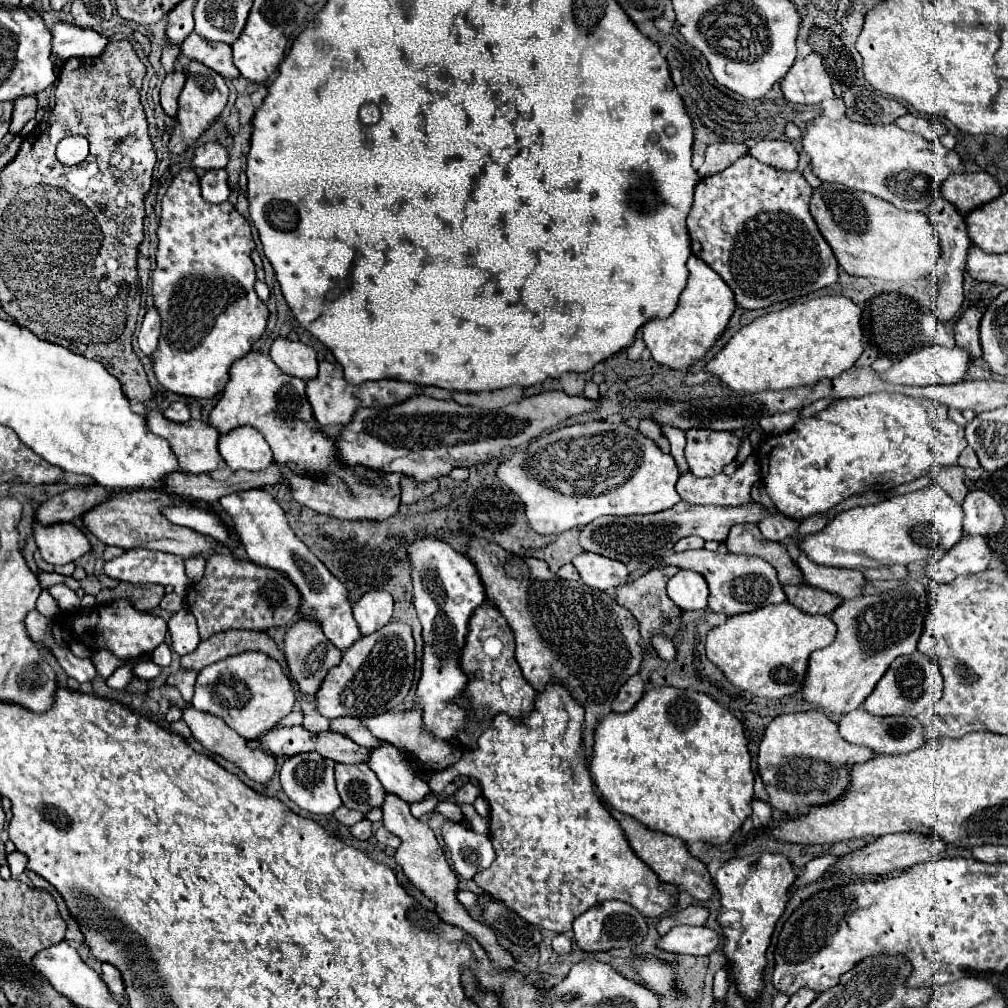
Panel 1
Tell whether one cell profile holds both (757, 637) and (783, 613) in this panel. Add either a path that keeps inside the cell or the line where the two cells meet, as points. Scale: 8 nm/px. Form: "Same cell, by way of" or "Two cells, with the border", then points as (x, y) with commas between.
Same cell, by way of (765, 644)

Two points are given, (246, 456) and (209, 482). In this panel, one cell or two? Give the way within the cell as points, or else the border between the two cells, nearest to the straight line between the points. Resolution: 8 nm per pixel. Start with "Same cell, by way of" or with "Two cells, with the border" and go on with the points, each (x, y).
Two cells, with the border (222, 462), (225, 462), (228, 465), (228, 468), (234, 472), (240, 470), (259, 472), (268, 469), (268, 466), (271, 466), (274, 462)

